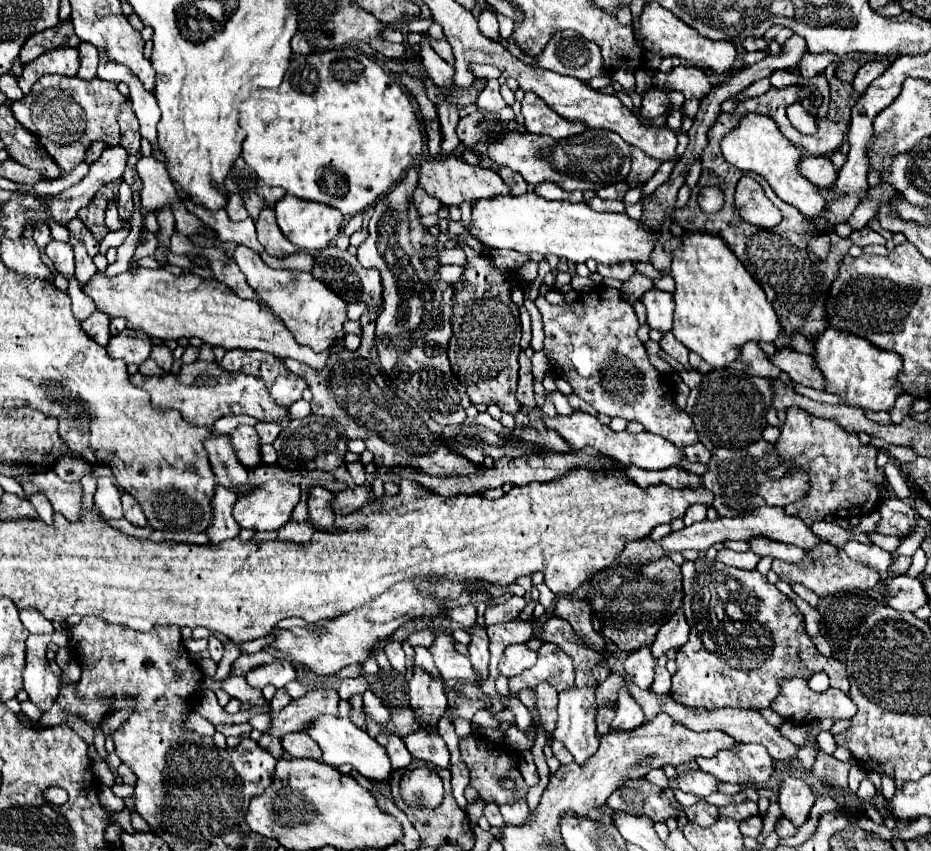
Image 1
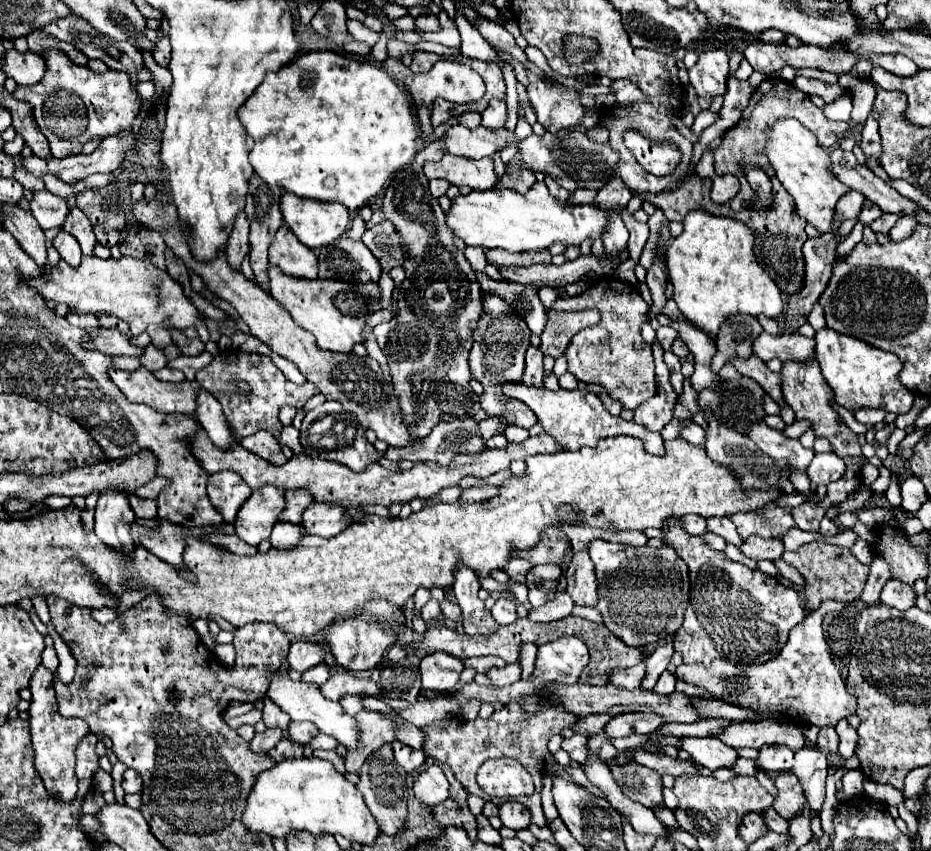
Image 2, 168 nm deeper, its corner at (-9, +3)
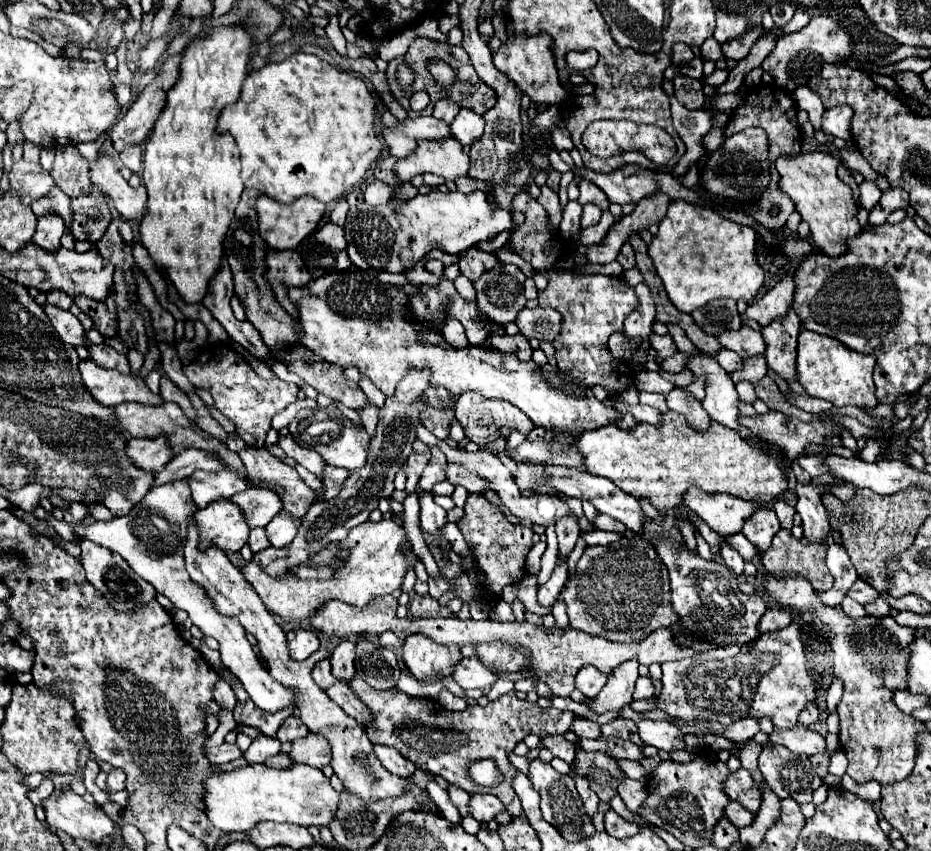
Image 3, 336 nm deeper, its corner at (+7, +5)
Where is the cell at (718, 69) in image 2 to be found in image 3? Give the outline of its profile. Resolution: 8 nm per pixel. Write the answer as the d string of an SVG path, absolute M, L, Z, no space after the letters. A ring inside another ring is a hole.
M714 38L704 40L704 44L700 46L700 56L702 56L704 60L712 60L712 62L724 60L724 56L722 56L722 48L720 48L720 44L718 44Z

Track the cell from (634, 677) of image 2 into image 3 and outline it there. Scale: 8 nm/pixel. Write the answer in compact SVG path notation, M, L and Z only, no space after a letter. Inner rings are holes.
M584 666L578 674L576 674L576 688L586 694L588 698L594 698L604 684L608 682L610 676L604 676L604 672L596 672L596 668L592 666Z

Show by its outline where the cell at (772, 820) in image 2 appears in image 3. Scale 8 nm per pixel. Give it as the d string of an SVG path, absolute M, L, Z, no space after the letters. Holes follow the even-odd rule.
M730 802L730 804L726 806L724 816L726 816L732 824L736 824L738 828L750 826L750 824L754 822L754 814L752 814L752 812L748 812L742 804L736 804L736 802Z

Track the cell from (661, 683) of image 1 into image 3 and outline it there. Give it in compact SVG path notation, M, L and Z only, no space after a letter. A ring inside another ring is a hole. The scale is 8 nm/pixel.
M640 676L636 680L636 690L634 690L634 700L642 700L642 698L652 698L654 696L654 684L650 678Z

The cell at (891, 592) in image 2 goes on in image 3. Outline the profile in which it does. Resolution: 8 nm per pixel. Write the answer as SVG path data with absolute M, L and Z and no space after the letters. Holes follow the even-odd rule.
M858 578L856 584L850 588L848 596L854 598L856 602L860 602L860 604L870 604L870 602L874 602L876 598L880 598L880 594L878 594L870 584L866 584L866 582L860 580L860 578Z

